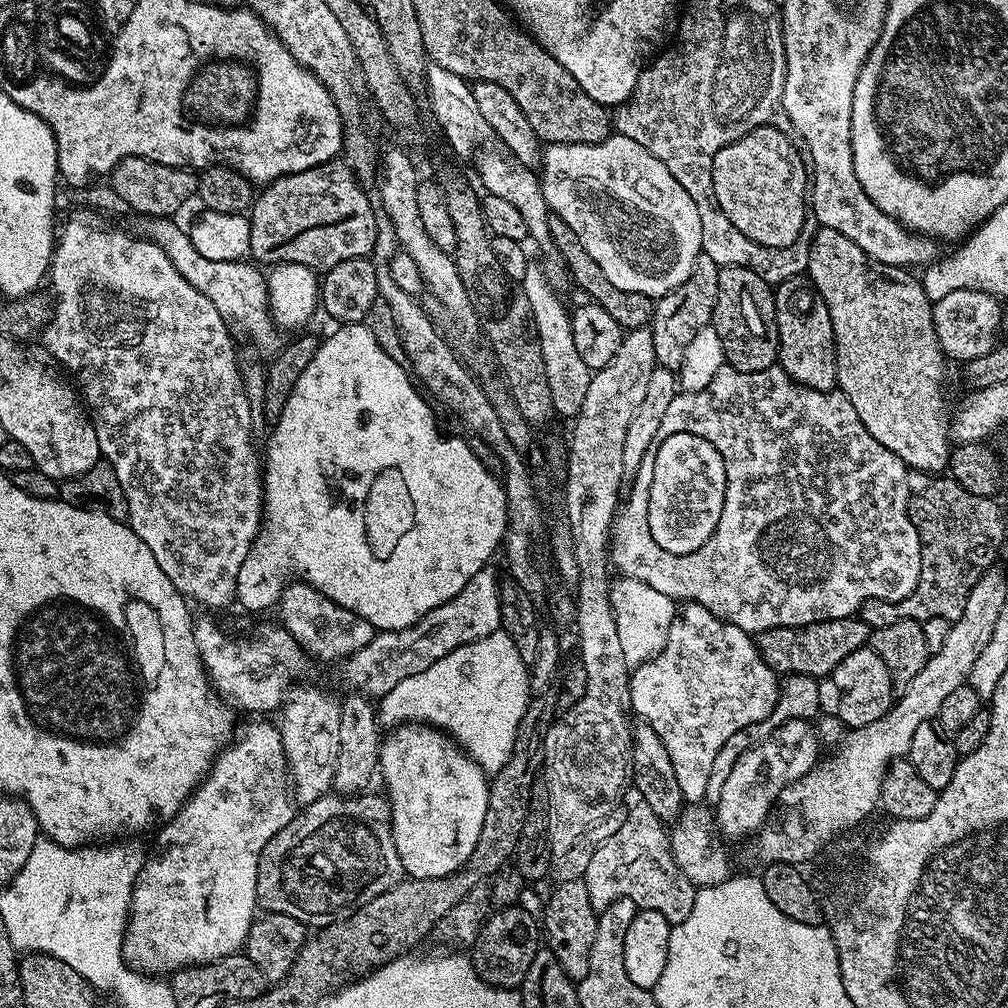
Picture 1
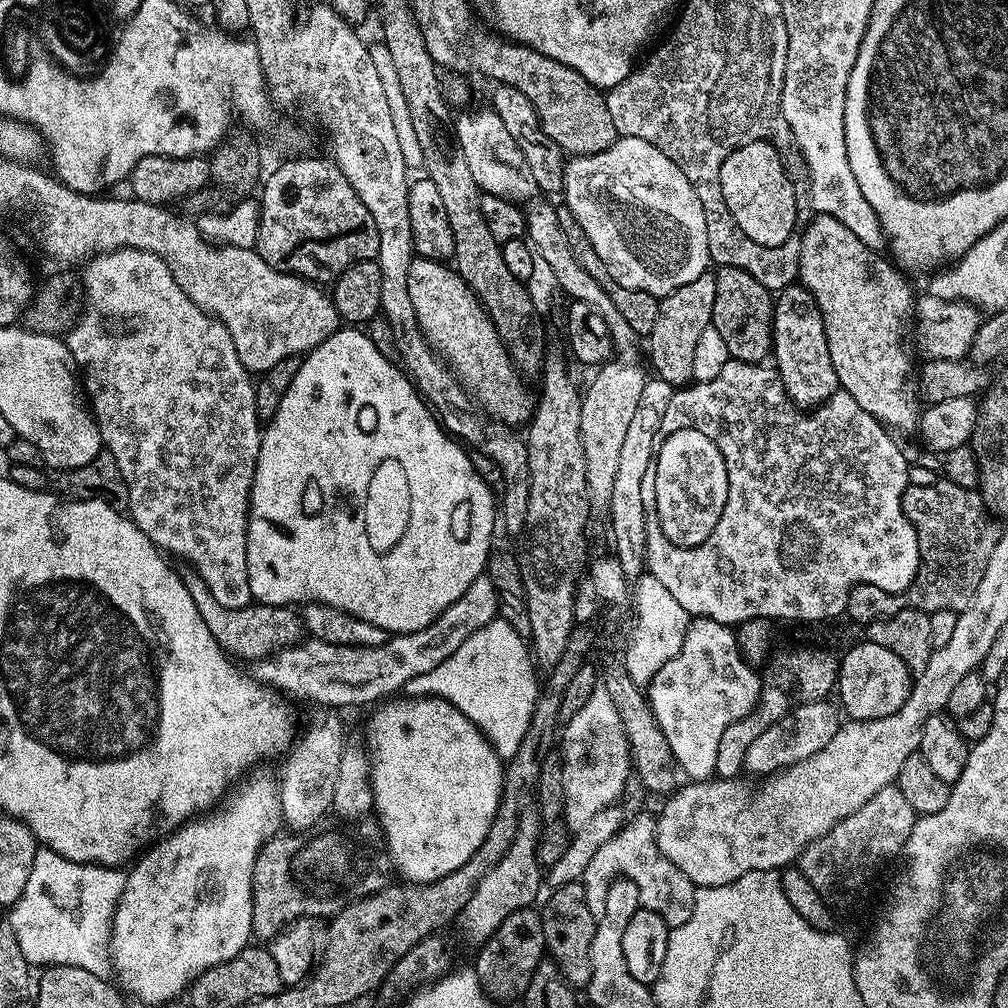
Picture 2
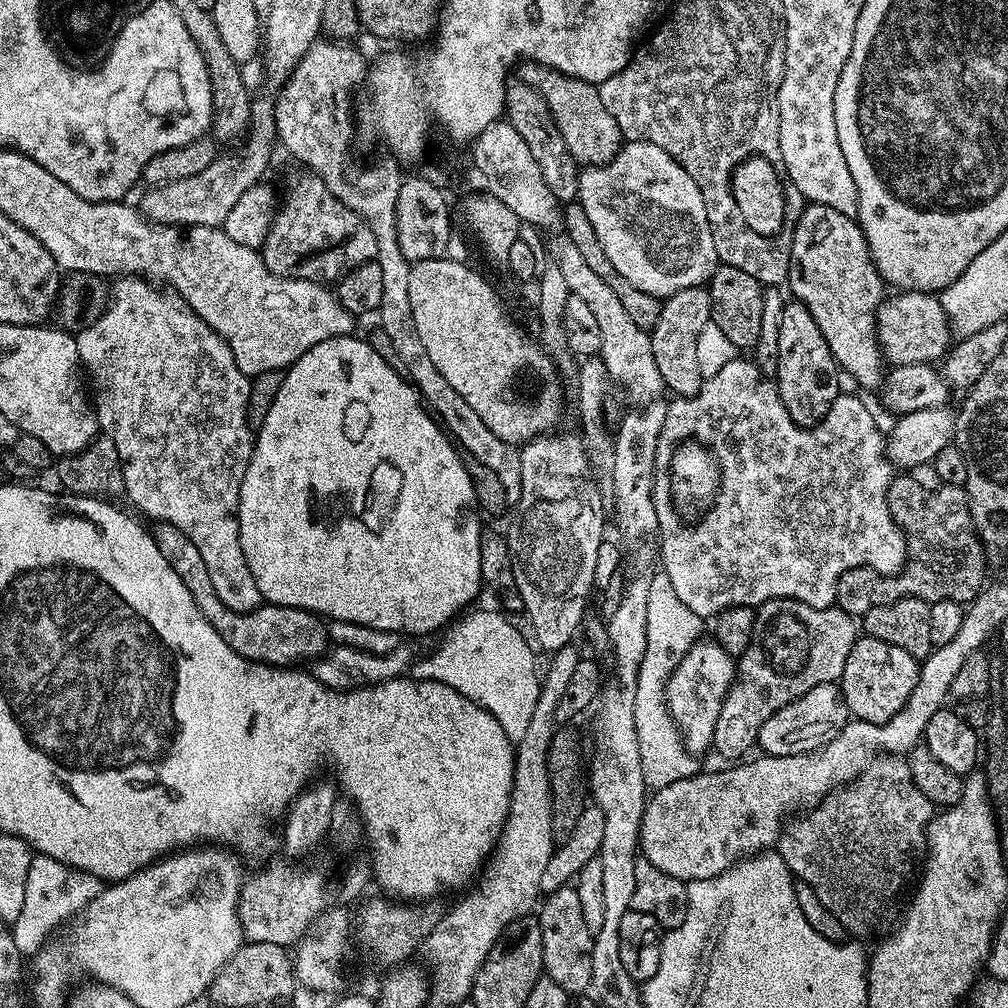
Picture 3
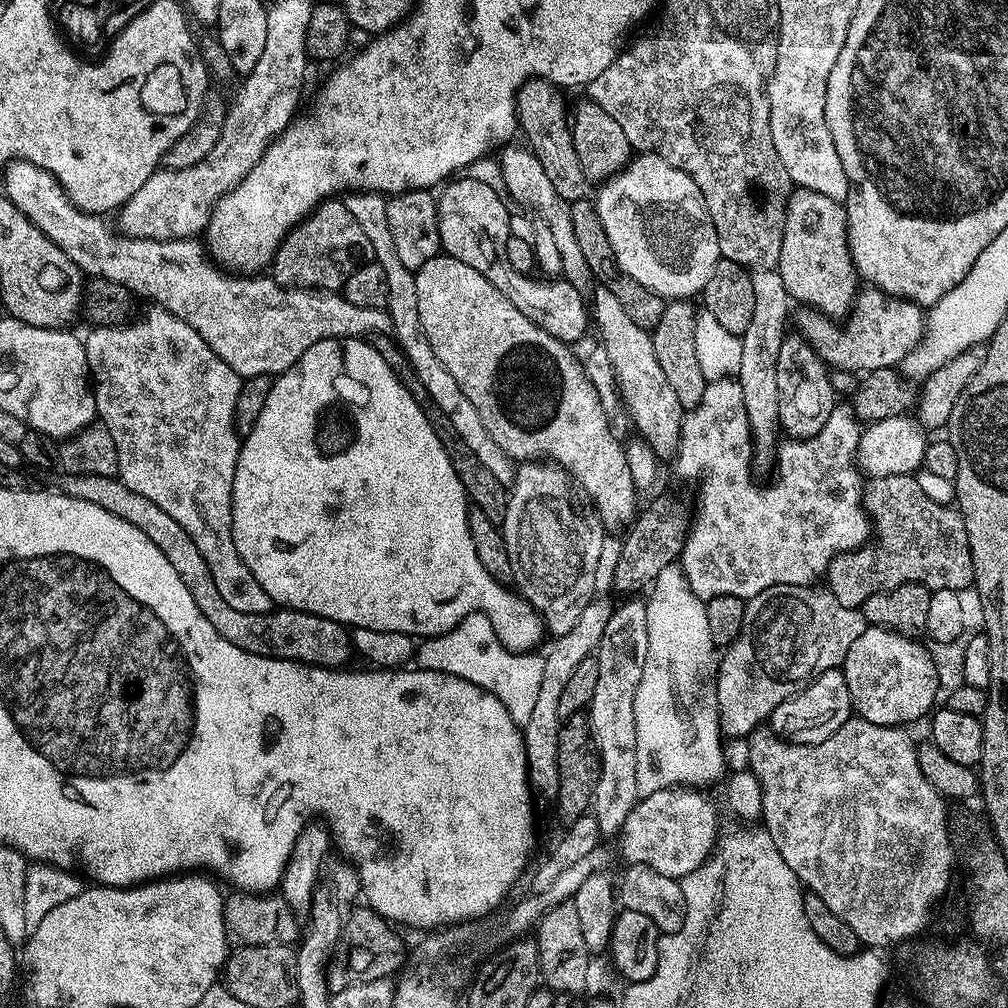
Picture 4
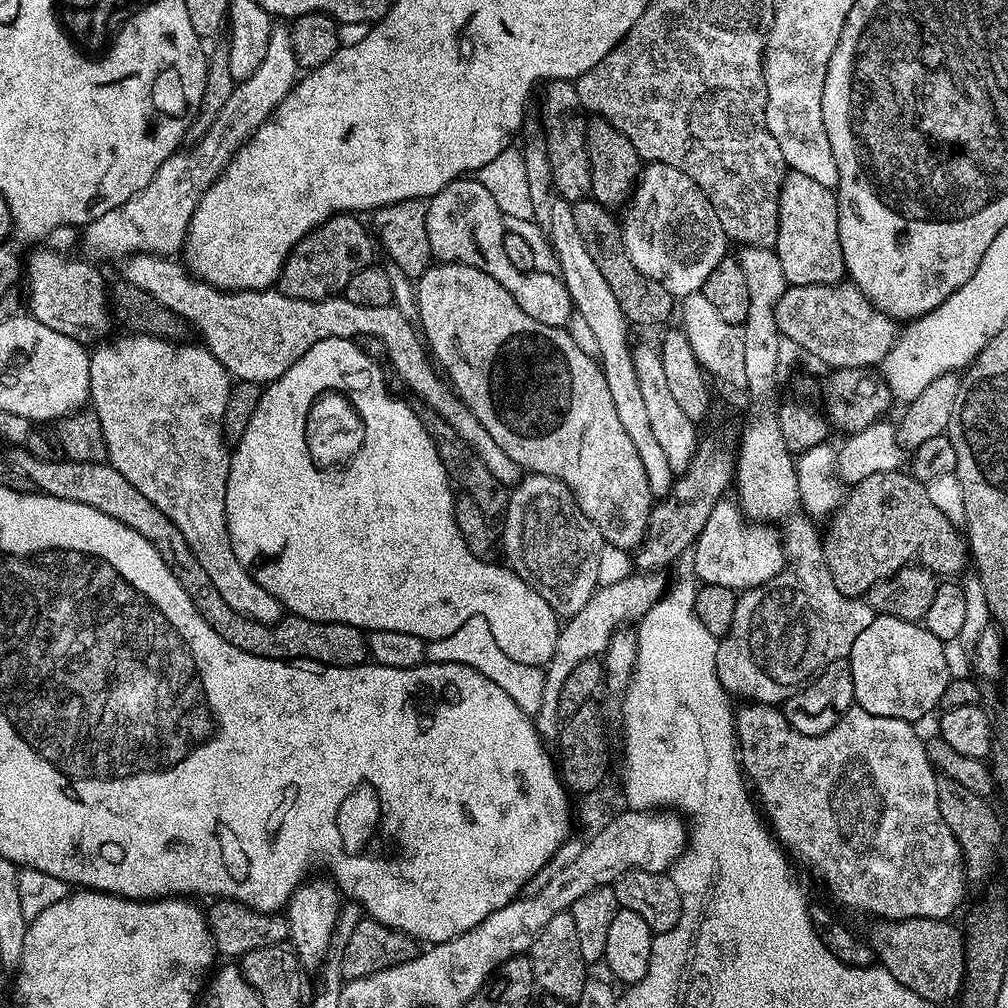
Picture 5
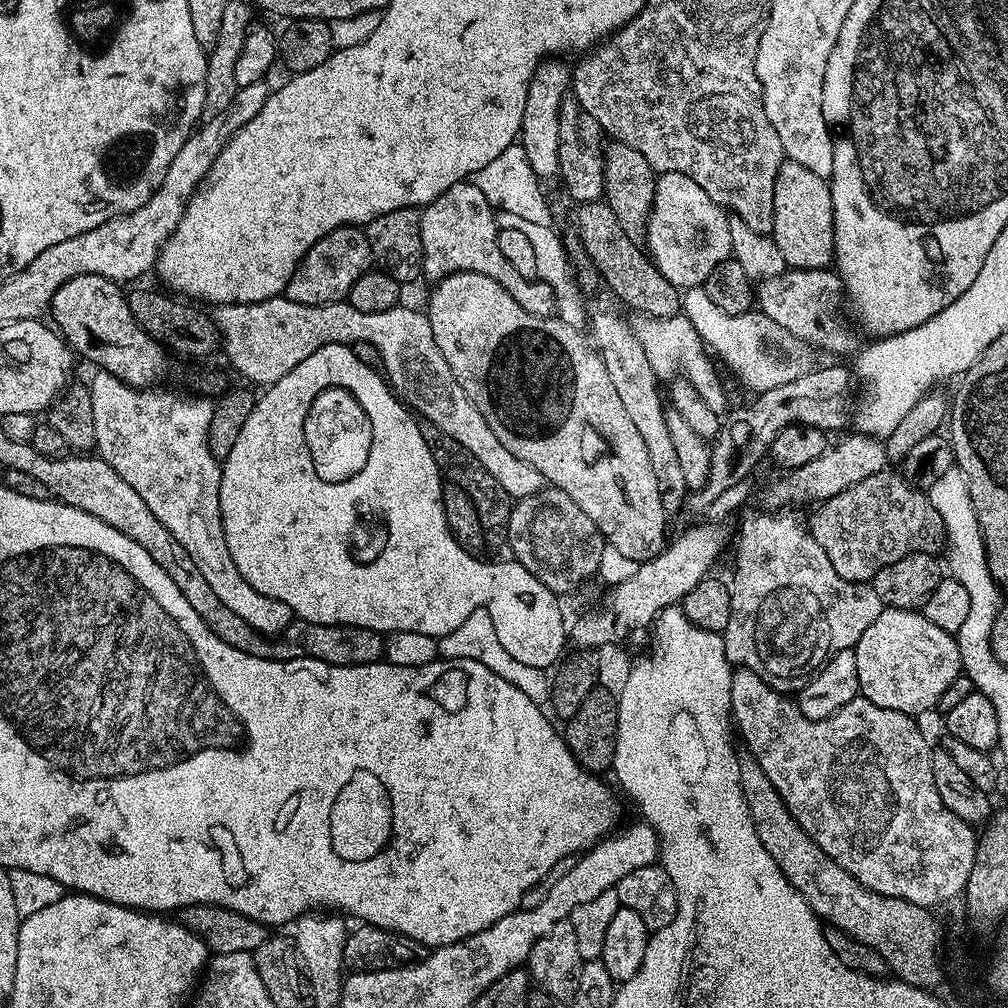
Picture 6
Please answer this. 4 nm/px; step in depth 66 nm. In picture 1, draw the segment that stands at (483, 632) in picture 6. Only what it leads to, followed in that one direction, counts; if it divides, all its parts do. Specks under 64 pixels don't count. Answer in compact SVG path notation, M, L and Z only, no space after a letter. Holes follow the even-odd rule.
M497 630L478 642L458 646L458 650L446 654L446 658L438 658L434 666L426 666L422 674L410 674L410 678L402 678L394 690L379 697L378 720L388 730L415 722L430 724L445 734L454 734L456 743L471 756L472 761L485 774L494 774L506 766L506 758L510 758L510 750L514 750L518 722L522 722L522 714L526 714L530 699L529 673L529 665L524 663L522 654L518 654L518 646L514 646L503 630Z

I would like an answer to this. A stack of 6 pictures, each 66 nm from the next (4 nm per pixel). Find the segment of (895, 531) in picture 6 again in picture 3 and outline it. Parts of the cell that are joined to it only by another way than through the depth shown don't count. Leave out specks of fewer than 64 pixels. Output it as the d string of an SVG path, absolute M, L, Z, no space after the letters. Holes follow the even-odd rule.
M912 474L893 475L892 485L888 488L888 505L894 522L904 532L908 543L908 561L906 567L894 576L883 576L872 568L855 568L842 574L838 578L836 587L836 604L847 616L863 618L874 606L886 606L898 598L917 596L928 601L929 604L939 600L953 600L959 604L967 605L976 599L978 593L985 587L984 580L984 552L985 545L980 542L980 533L977 532L970 506L968 494L963 487L950 488L941 486L927 488Z

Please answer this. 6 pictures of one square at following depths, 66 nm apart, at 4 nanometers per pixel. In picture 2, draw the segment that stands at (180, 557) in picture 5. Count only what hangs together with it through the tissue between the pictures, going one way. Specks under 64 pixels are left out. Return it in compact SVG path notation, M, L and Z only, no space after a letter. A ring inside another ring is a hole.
M195 570L185 571L182 576L186 590L190 590L190 598L194 598L194 606L198 606L198 614L202 614L202 622L206 622L206 630L214 634L218 646L237 661L255 662L266 660L283 648L301 643L305 639L306 629L301 616L295 607L283 604L250 603L241 608L222 606L214 594L202 582L200 573Z

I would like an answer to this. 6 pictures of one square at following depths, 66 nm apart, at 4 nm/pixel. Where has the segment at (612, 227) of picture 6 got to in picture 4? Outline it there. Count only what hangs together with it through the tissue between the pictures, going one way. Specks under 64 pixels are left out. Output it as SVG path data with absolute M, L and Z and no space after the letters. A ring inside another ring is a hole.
M581 198L572 202L570 217L574 224L575 237L578 238L579 249L582 250L584 258L589 264L591 275L617 296L623 309L630 314L630 319L636 326L649 330L656 328L658 326L658 318L662 318L662 310L666 301L664 297L654 294L654 290L646 290L646 286L634 282L634 278L627 276L610 259L606 230L602 230L602 222L598 218L593 201L588 198Z

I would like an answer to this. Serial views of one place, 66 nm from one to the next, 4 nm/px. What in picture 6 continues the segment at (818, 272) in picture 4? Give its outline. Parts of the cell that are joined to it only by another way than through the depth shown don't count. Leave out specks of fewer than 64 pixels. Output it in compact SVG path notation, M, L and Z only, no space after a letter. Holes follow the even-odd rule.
M785 158L778 166L778 178L774 178L774 218L770 235L778 250L782 250L788 268L828 268L836 254L831 183L806 170L801 163Z

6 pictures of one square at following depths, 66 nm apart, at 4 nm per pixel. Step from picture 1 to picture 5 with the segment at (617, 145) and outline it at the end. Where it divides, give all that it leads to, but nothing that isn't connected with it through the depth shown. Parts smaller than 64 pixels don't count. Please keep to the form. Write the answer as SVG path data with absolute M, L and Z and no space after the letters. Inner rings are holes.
M649 163L624 210L620 224L624 253L644 276L666 286L673 298L701 291L710 270L729 255L730 236L722 226L720 213L702 189L674 166Z

